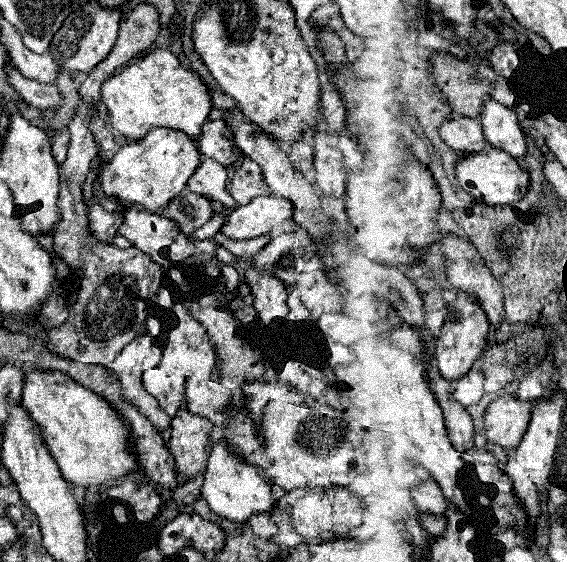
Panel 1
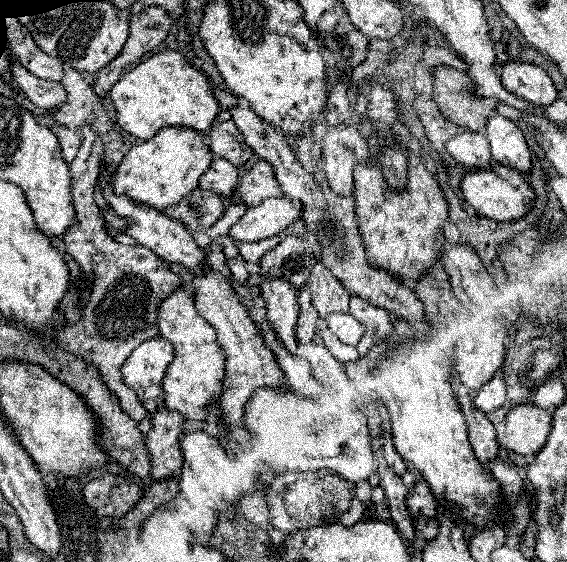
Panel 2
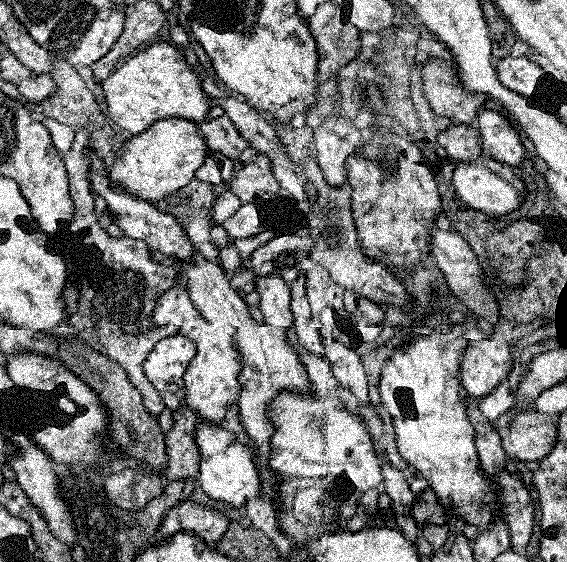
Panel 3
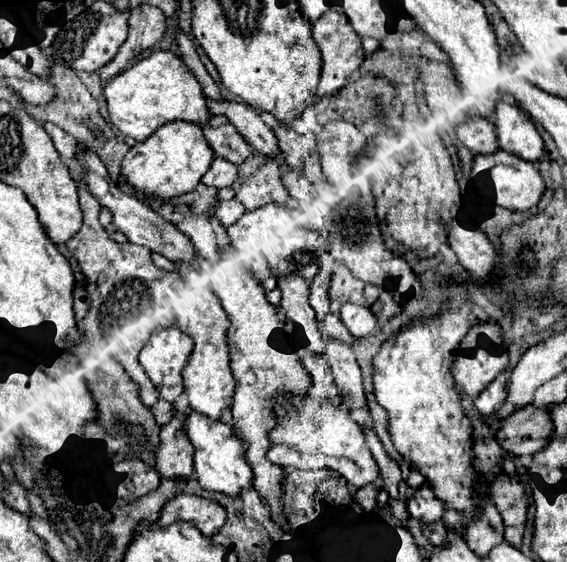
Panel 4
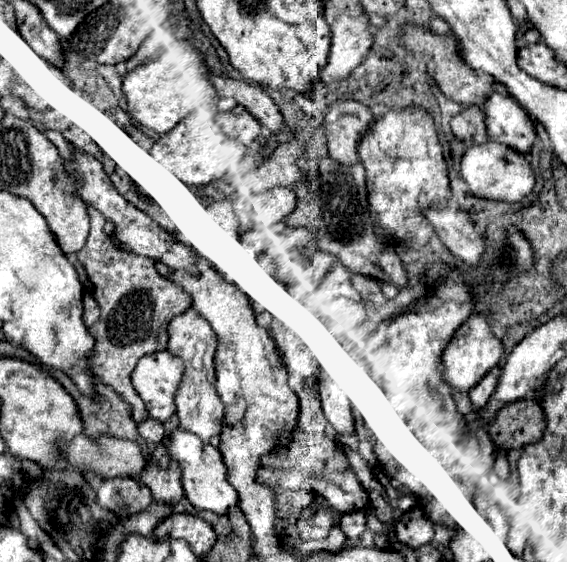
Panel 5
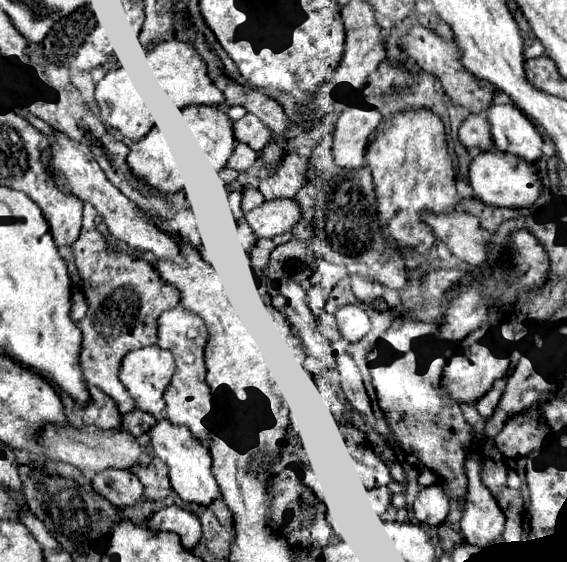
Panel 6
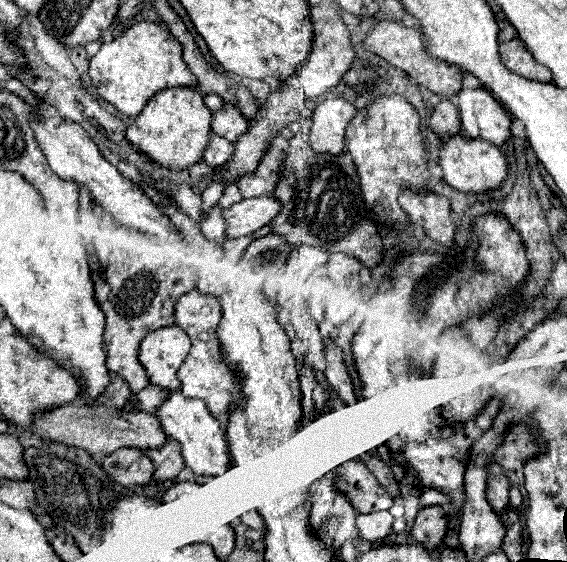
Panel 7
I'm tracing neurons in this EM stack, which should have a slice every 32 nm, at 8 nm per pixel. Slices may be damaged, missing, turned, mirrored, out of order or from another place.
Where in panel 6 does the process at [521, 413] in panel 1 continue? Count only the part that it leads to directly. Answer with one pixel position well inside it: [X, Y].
[525, 432]

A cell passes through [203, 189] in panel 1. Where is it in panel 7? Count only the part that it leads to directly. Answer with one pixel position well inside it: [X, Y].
[220, 151]

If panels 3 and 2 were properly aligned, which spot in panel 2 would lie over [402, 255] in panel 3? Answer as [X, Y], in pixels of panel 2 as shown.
[408, 261]

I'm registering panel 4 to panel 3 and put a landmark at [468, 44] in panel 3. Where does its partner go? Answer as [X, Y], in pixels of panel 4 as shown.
[473, 51]

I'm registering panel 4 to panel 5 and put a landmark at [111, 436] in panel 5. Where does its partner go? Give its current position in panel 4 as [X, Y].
[120, 417]

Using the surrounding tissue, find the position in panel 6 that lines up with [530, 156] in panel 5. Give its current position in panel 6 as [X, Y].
[540, 163]

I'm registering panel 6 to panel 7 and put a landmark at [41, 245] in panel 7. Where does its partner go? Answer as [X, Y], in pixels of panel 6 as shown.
[26, 263]

